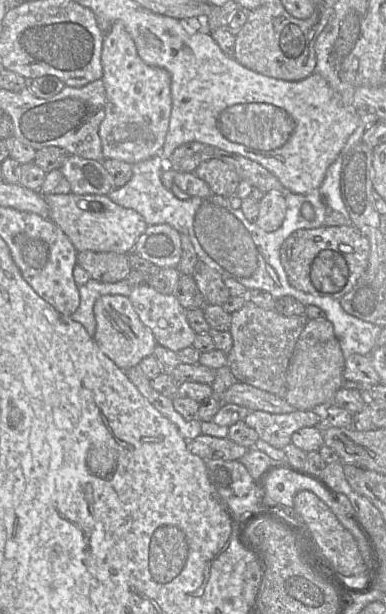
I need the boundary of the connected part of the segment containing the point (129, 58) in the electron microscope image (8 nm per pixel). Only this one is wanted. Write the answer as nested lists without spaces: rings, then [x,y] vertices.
[[[117,21],[111,24],[109,30],[103,35],[103,43],[101,50],[101,66],[102,66],[102,81],[106,90],[106,101],[105,101],[105,116],[99,127],[99,137],[102,146],[102,153],[104,158],[117,159],[125,161],[131,165],[138,162],[159,156],[161,149],[164,145],[165,137],[169,128],[169,120],[171,114],[171,77],[170,74],[163,68],[154,67],[146,64],[138,55],[136,45],[125,29],[122,22]]]

